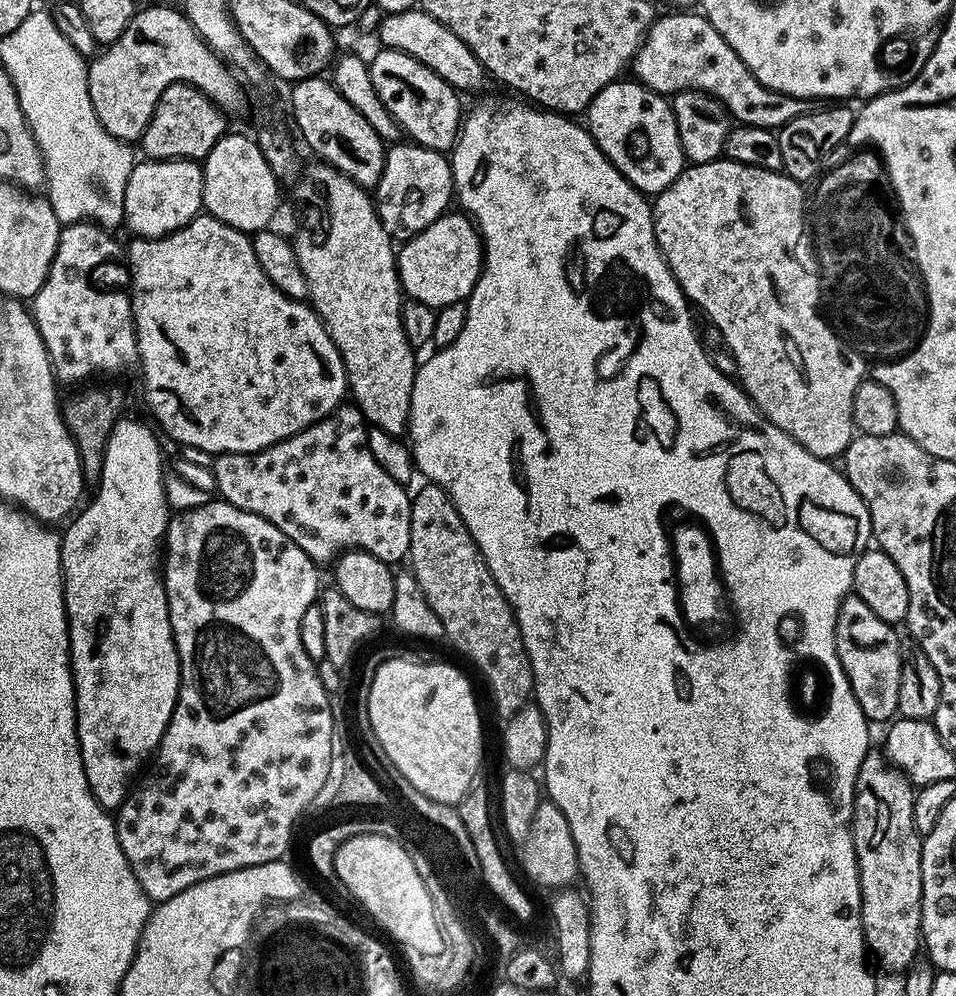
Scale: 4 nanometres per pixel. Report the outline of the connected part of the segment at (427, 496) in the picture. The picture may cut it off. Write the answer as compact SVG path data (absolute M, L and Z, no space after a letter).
M431 482L421 483L421 488L412 496L410 510L410 550L406 557L410 570L422 586L422 594L426 594L426 602L430 602L430 610L438 614L438 622L442 622L444 636L464 656L469 656L476 663L476 668L488 679L492 687L492 700L496 703L496 712L501 718L513 716L529 703L533 695L532 667L528 661L528 651L520 633L520 627L512 613L510 602L502 594L494 574L486 566L470 530L466 530L466 522L462 522L462 514L448 497L447 488Z

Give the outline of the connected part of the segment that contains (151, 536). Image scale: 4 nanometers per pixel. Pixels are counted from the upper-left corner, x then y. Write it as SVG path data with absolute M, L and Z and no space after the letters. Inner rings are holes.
M121 418L113 426L113 432L105 447L100 485L95 489L94 494L96 497L88 505L85 503L79 509L78 515L67 525L69 528L62 532L60 565L64 568L64 611L68 617L68 651L72 666L72 681L76 687L76 733L80 743L82 766L86 770L86 782L90 786L94 798L104 809L115 810L128 797L134 777L145 767L146 761L159 748L160 740L166 734L168 723L176 709L176 700L180 697L180 659L170 626L168 599L162 575L162 545L170 519L168 496L164 493L164 456L160 453L159 438L142 421Z

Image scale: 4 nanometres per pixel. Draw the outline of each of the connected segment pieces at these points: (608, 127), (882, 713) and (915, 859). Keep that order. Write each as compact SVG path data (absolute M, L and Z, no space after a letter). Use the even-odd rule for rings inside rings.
M621 78L602 86L602 90L594 94L594 98L586 109L587 116L586 127L588 133L594 138L598 150L602 150L606 159L645 196L652 198L665 192L684 173L686 161L669 97L650 90L635 78Z
M854 594L845 596L838 610L836 623L836 649L842 662L842 670L854 690L854 698L870 722L891 721L897 715L898 686L906 663L906 656L900 653L900 636L897 629L887 624L862 598Z
M869 750L858 770L851 829L860 875L864 943L886 971L904 974L922 948L920 907L924 846L922 834L914 826L914 785L879 751Z

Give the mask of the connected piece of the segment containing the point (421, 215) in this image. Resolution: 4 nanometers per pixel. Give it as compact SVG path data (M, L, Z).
M415 142L404 143L393 143L387 149L384 171L374 189L374 203L389 229L405 228L408 234L415 234L449 211L448 203L454 200L452 166L445 153L422 148Z

